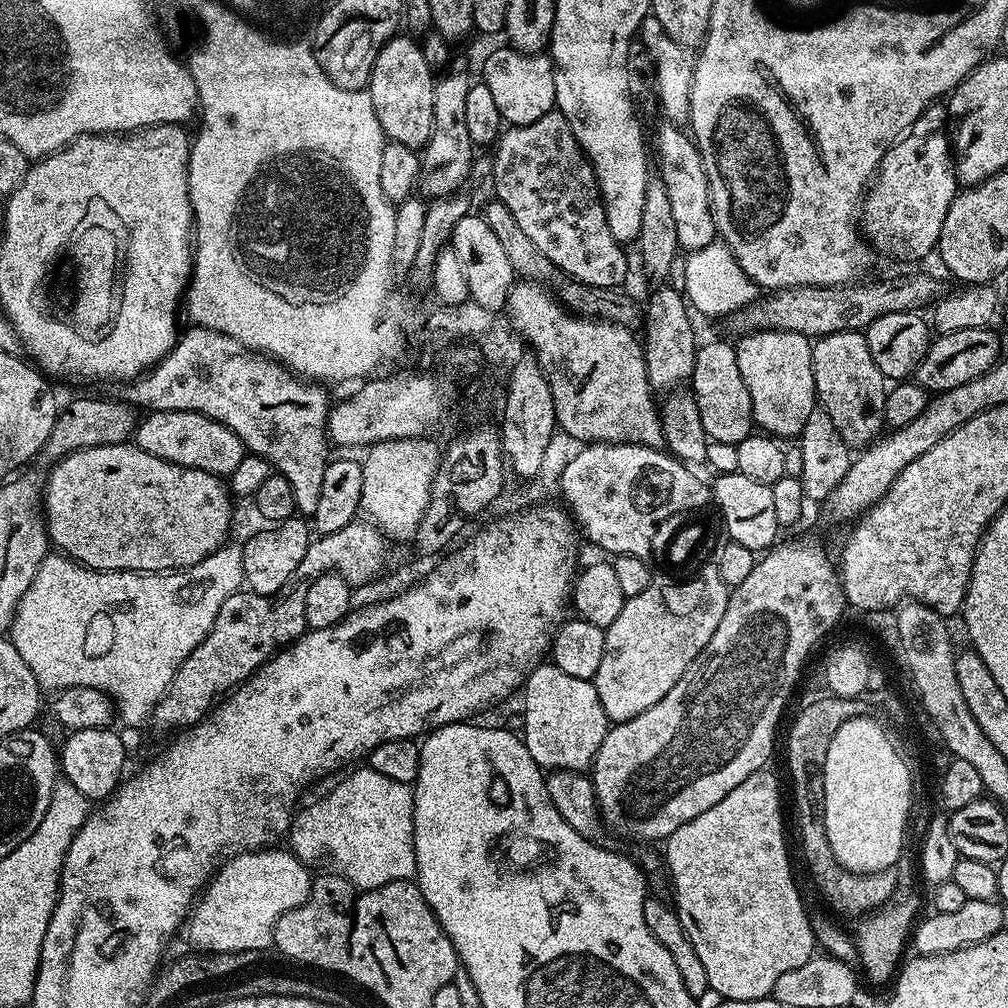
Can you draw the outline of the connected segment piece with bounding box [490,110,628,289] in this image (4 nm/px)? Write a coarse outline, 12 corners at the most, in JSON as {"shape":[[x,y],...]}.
{"shape":[[559,110],[505,127],[490,177],[530,242],[591,288],[628,276]]}

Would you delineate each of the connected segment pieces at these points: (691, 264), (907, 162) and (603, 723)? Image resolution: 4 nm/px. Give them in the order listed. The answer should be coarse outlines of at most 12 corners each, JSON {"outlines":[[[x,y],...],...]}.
{"outlines":[[[720,239],[689,253],[682,290],[706,316],[731,316],[760,289]],[[931,104],[862,200],[877,253],[939,245],[958,191],[947,107]],[[551,662],[522,685],[530,758],[584,772],[610,721],[593,681]]]}

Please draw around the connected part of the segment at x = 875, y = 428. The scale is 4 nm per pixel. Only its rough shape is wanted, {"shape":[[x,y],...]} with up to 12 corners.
{"shape":[[859,331],[819,337],[819,407],[850,446],[885,427],[886,378]]}

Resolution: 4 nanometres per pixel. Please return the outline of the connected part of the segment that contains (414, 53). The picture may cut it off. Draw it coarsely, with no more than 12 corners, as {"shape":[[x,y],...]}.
{"shape":[[397,34],[366,90],[385,137],[423,149],[434,126],[434,70]]}

